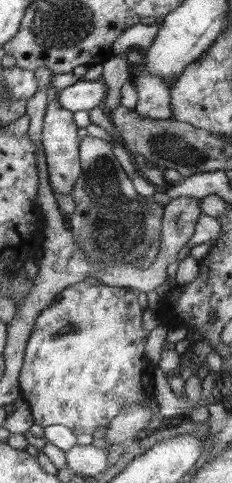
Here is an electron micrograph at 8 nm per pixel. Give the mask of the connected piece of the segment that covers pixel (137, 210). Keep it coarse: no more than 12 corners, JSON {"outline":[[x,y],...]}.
{"outline":[[110,142],[79,143],[65,223],[102,268],[145,264],[166,209]]}

